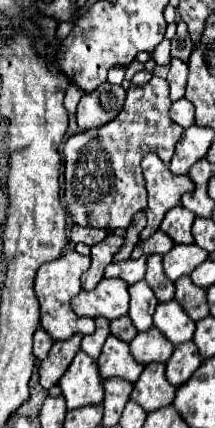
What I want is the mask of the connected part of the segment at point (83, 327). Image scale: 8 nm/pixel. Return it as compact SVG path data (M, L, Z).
M70 251L56 261L44 263L38 269L36 279L34 279L34 293L36 293L38 303L40 303L40 325L52 339L68 339L74 333L90 335L94 331L94 319L78 317L70 307L70 299L82 291L80 275L84 271L88 271L88 267L90 267L90 257L84 257L84 255L78 255L76 251Z

